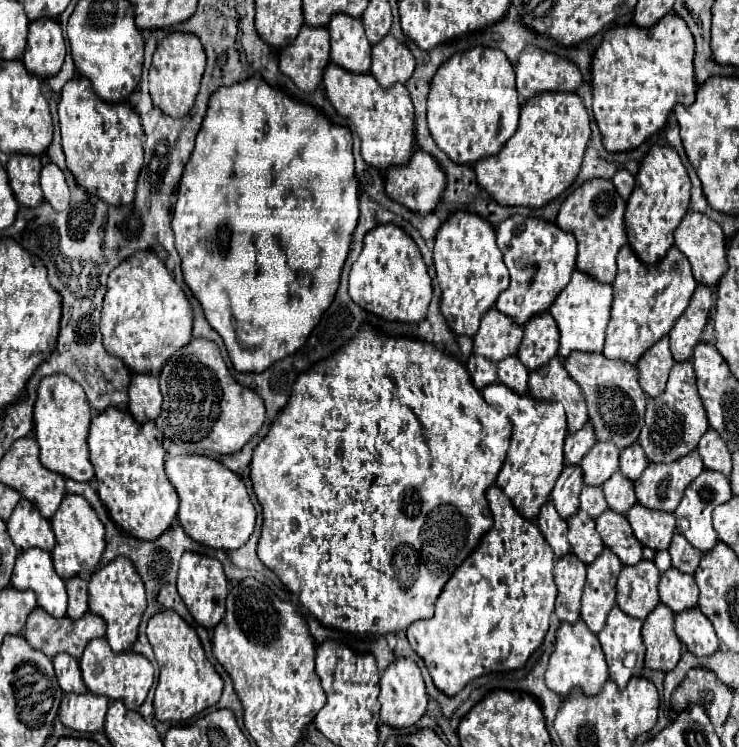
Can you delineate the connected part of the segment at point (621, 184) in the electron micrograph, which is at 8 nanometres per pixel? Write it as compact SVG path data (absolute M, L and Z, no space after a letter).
M620 169L620 171L612 177L612 181L614 181L614 185L616 185L616 191L618 191L624 199L628 199L630 193L632 193L632 189L634 189L634 177L632 177L626 169Z

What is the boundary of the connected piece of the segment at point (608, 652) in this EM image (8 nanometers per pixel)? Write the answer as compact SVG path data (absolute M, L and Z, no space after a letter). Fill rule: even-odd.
M614 607L608 615L606 627L598 633L598 639L604 649L608 667L610 667L610 679L618 687L624 687L630 681L630 677L638 675L644 667L642 621L636 617L630 617L624 611L620 611L618 607ZM630 651L638 655L634 669L624 667L624 657Z

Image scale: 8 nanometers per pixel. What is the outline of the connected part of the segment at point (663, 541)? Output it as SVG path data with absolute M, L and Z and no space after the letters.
M640 503L632 505L626 513L626 519L630 521L636 539L654 551L668 549L670 539L676 529L676 517L666 511L652 511Z

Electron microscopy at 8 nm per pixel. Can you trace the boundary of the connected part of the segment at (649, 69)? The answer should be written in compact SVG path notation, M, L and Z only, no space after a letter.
M668 13L652 27L624 25L606 31L602 45L596 49L592 59L592 111L604 137L604 147L608 151L636 149L664 127L676 103L690 105L694 101L696 89L698 83L694 77L694 37L686 21L682 21L682 17L678 17L676 13Z

